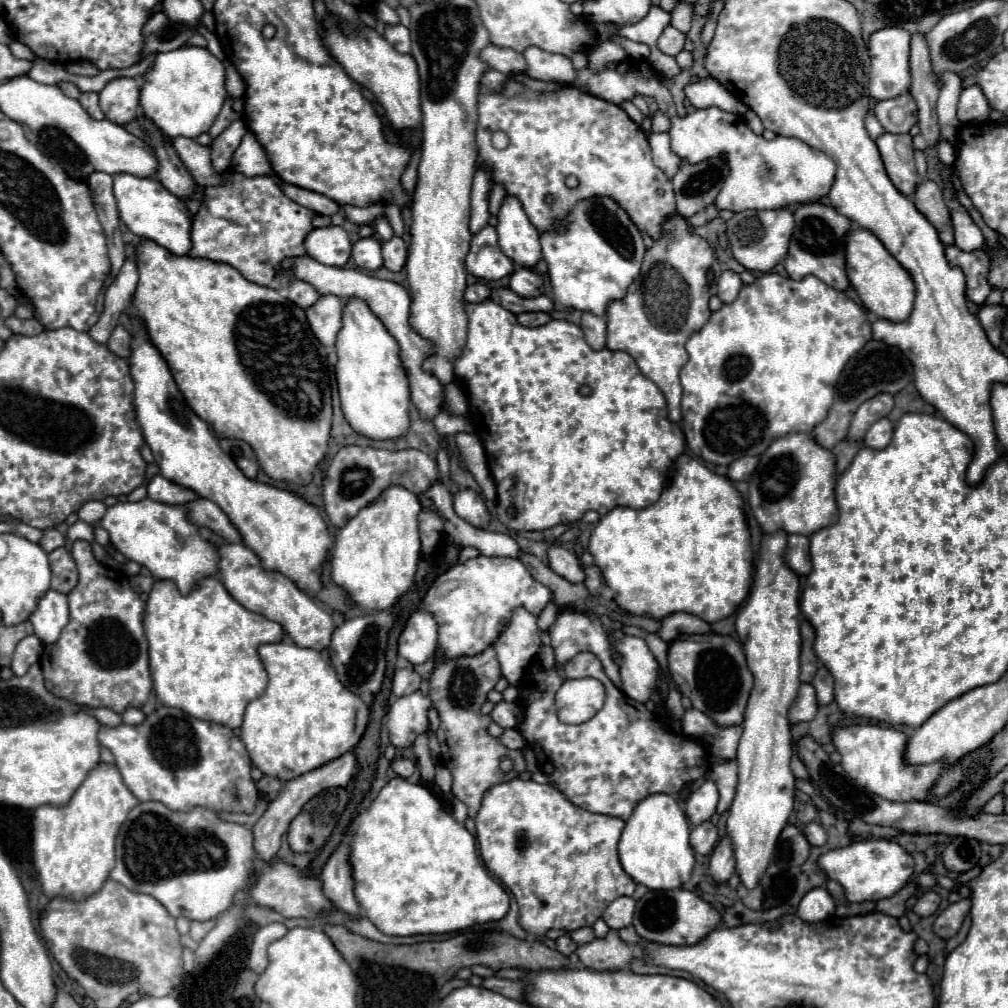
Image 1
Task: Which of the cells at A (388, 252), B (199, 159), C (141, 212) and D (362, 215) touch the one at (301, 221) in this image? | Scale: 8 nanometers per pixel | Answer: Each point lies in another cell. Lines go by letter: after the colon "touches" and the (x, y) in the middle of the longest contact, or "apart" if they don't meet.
A: apart
B: touches (215, 184)
C: touches (190, 236)
D: apart

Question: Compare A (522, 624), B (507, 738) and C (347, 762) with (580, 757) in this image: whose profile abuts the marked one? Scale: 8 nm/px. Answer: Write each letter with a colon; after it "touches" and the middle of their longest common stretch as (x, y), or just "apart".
A: touches (525, 671)
B: touches (522, 736)
C: apart

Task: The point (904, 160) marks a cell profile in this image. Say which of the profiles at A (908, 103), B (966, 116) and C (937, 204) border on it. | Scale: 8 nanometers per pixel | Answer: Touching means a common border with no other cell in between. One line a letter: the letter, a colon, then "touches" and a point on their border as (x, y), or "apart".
A: touches (895, 133)
B: apart
C: touches (915, 187)

